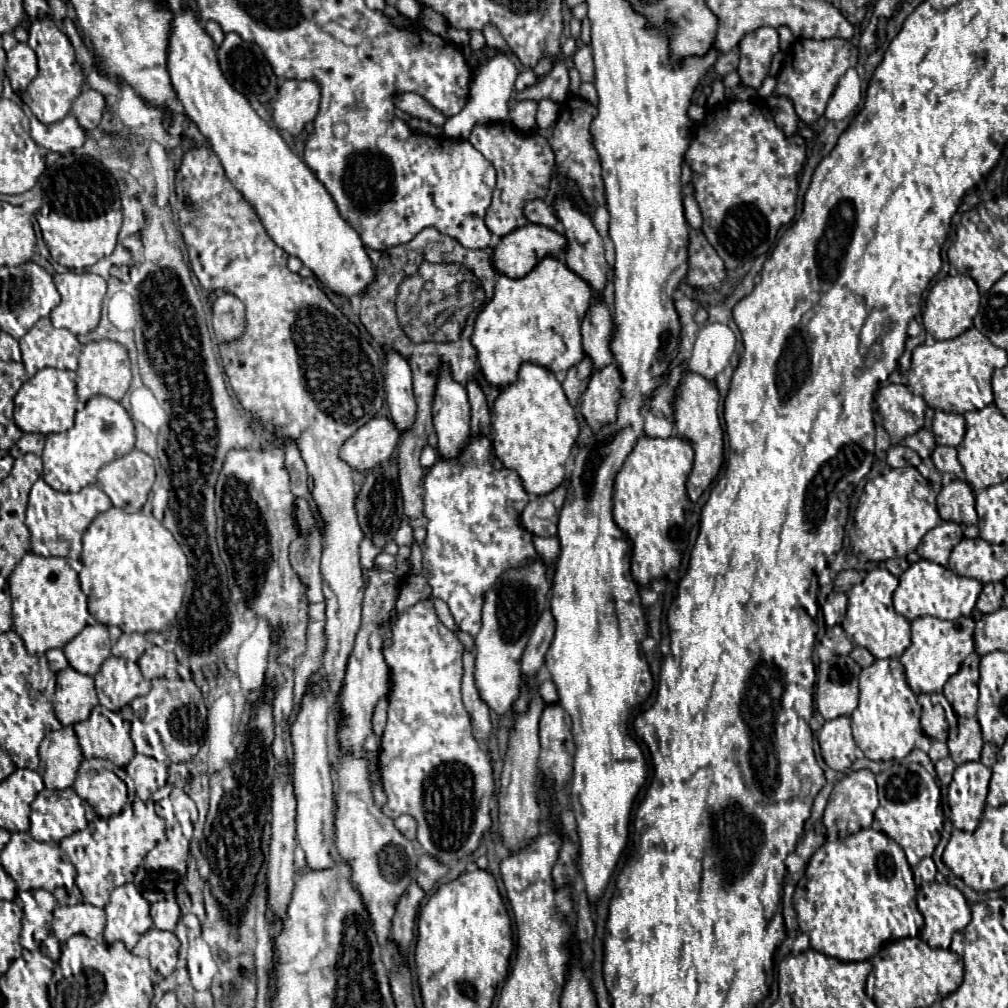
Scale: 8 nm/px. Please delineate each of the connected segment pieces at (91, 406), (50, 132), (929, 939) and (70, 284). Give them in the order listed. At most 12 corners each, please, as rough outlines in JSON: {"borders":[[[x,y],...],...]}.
{"borders":[[[91,398],[75,426],[49,434],[43,480],[59,492],[95,484],[135,446],[127,410]],[[73,114],[55,124],[31,118],[31,136],[51,152],[75,150],[85,130]],[[923,884],[919,936],[949,948],[971,920],[965,896],[949,884]],[[85,272],[55,274],[61,304],[53,326],[89,334],[107,282]]]}

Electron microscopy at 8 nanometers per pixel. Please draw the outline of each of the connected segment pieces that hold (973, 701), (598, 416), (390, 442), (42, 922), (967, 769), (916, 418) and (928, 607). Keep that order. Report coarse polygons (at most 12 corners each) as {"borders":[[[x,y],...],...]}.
{"borders":[[[971,652],[945,684],[959,716],[977,712],[979,654]],[[611,362],[579,392],[579,412],[595,432],[617,420],[621,378]],[[375,416],[341,446],[355,470],[391,458],[401,430]],[[47,890],[23,891],[20,944],[40,949],[51,932],[57,900]],[[955,768],[948,787],[951,822],[973,832],[983,816],[991,768]],[[887,384],[875,402],[889,436],[923,428],[925,400]],[[919,560],[901,574],[893,606],[955,620],[971,614],[983,584]]]}

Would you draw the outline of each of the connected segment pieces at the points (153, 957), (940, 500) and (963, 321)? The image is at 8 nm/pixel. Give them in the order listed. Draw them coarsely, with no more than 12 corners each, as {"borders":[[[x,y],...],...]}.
{"borders":[[[151,928],[131,950],[161,976],[177,966],[179,940]],[[963,480],[937,494],[943,520],[977,524],[975,494]],[[967,274],[939,280],[923,326],[951,340],[973,326],[979,290]]]}

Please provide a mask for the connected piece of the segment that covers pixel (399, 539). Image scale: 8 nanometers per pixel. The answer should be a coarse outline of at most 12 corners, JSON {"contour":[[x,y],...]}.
{"contour":[[407,516],[401,518],[395,542],[399,546],[413,544],[413,528]]}

